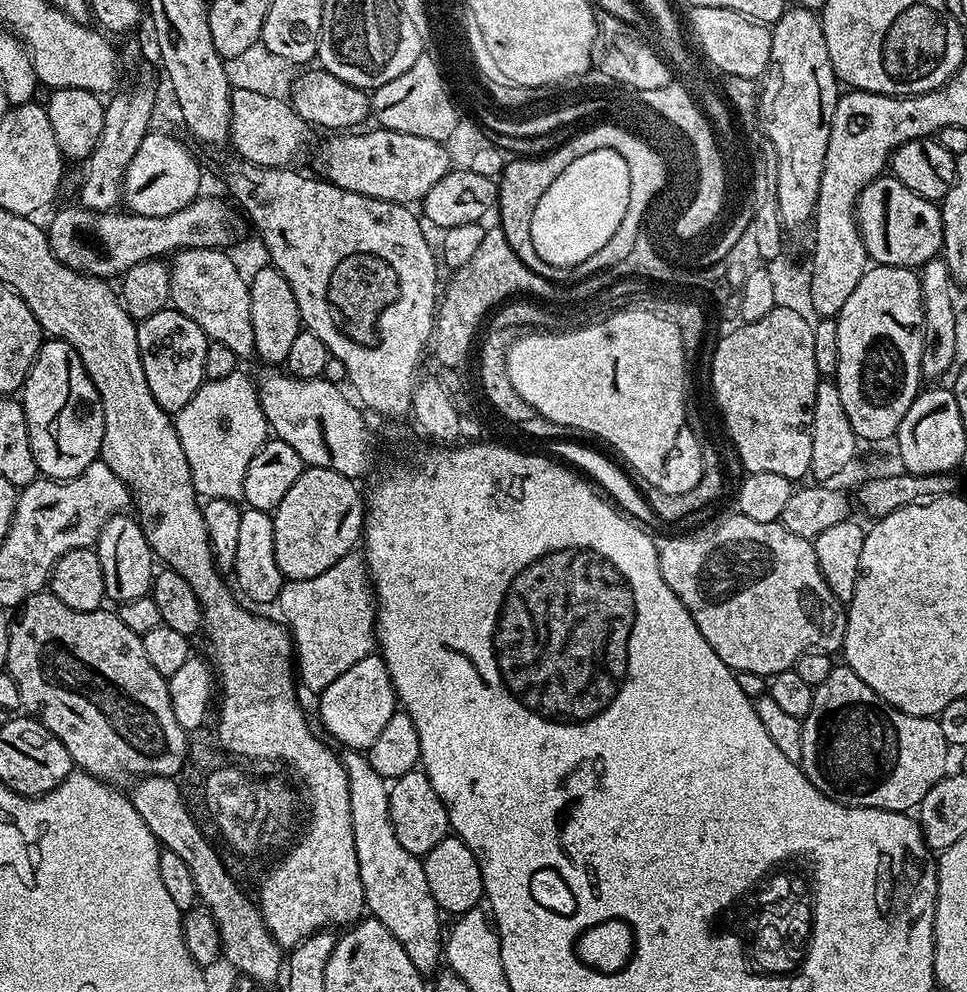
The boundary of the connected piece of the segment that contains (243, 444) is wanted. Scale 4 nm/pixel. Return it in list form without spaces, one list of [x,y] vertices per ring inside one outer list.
[[[237,370],[226,377],[218,378],[217,380],[205,379],[204,385],[196,391],[194,398],[190,398],[190,402],[186,402],[186,406],[181,412],[175,413],[174,423],[176,425],[176,433],[182,442],[182,450],[186,454],[186,462],[190,462],[190,478],[192,485],[196,491],[197,497],[204,500],[213,500],[214,498],[226,498],[227,500],[239,501],[244,494],[244,483],[246,482],[246,466],[250,466],[250,458],[254,458],[254,454],[258,454],[258,450],[263,446],[265,440],[269,439],[270,429],[268,427],[268,420],[264,416],[264,411],[260,405],[260,397],[258,395],[257,385],[254,380],[248,376],[243,376],[243,371]]]

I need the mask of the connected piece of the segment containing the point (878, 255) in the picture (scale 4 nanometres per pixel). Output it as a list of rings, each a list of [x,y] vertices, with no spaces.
[[[890,174],[872,180],[864,188],[857,204],[857,224],[869,259],[875,265],[899,268],[919,268],[935,259],[944,245],[944,223],[940,209],[935,201],[914,194]]]

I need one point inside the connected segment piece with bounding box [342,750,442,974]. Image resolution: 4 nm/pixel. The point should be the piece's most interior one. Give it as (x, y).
(394, 883)

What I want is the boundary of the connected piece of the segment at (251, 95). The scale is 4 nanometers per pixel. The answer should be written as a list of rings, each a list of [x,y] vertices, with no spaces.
[[[245,88],[232,89],[232,117],[228,139],[230,148],[241,160],[263,168],[286,168],[295,165],[296,159],[308,144],[310,125],[305,122],[287,99],[258,94]]]

